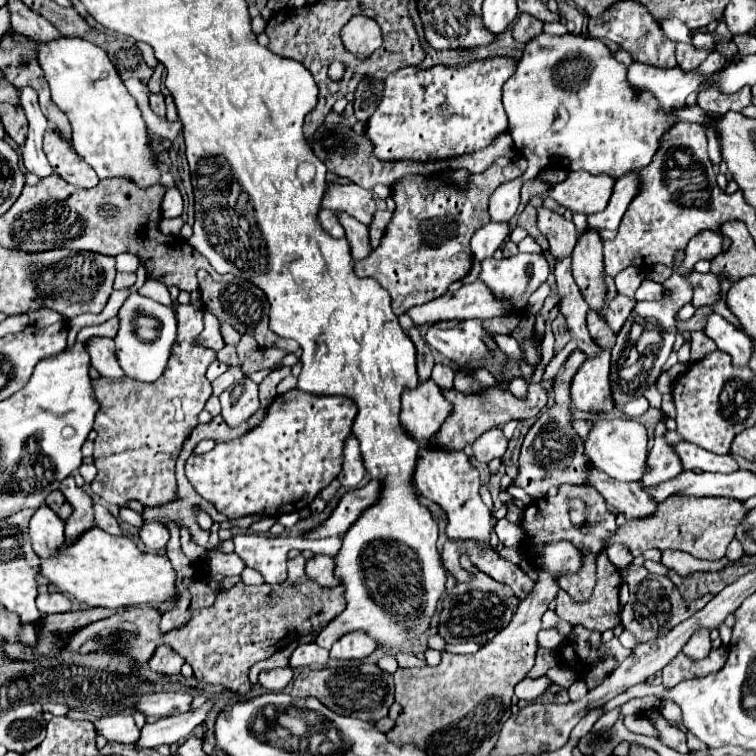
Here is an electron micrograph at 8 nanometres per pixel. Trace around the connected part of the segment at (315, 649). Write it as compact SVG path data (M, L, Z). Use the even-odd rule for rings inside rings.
M316 643L298 645L290 655L290 667L324 667L328 663L328 651L318 647Z

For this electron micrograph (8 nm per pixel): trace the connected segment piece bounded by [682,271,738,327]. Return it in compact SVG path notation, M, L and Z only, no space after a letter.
M690 271L686 275L682 275L686 281L692 283L694 289L694 297L692 297L692 305L700 307L700 305L710 305L718 315L726 317L728 321L732 321L738 327L736 317L728 311L724 301L718 301L718 293L720 293L720 285L718 285L718 277L712 273L698 273L698 271Z

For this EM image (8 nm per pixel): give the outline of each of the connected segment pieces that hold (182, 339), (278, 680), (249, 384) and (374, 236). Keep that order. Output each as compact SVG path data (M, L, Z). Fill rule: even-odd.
M176 305L174 311L178 319L178 339L172 345L168 367L160 379L156 379L154 383L140 383L128 377L92 379L94 395L100 403L100 411L96 415L96 425L94 425L98 433L94 441L94 465L98 469L98 475L92 481L92 491L104 501L114 503L118 507L126 507L126 503L132 499L142 503L144 507L160 507L160 505L176 501L178 497L178 485L174 477L176 457L188 433L198 425L198 413L204 409L206 399L212 395L210 381L206 379L206 369L212 361L216 361L216 351L196 345L196 337L204 329L202 309L194 305Z
M282 667L282 669L270 669L270 671L262 671L258 677L258 683L270 691L282 691L286 689L286 685L292 681L294 673L290 667Z
M244 377L242 381L230 385L222 395L222 417L230 427L236 427L238 423L246 421L250 415L256 413L258 409L258 385L250 379Z
M376 211L374 213L374 217L372 217L372 221L370 221L370 225L368 225L368 229L370 229L370 247L372 249L376 249L378 247L378 243L380 243L380 239L382 239L382 235L384 235L384 229L386 229L386 225L388 225L388 221L392 219L392 211Z

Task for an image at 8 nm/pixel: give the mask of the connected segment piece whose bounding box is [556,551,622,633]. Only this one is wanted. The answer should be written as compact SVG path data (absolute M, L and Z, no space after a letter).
M602 551L598 555L598 561L596 561L596 585L592 589L592 597L588 601L574 601L564 589L558 591L556 595L556 615L564 621L568 621L570 625L582 625L586 629L592 629L592 631L606 631L606 629L614 629L620 619L616 615L618 611L618 589L620 589L620 583L622 583L622 577L620 577L620 571L612 565L612 561L608 559L606 551Z

